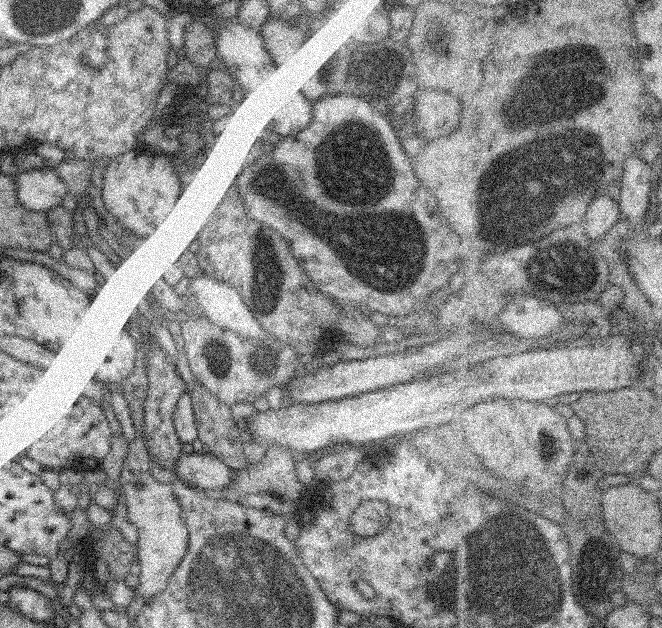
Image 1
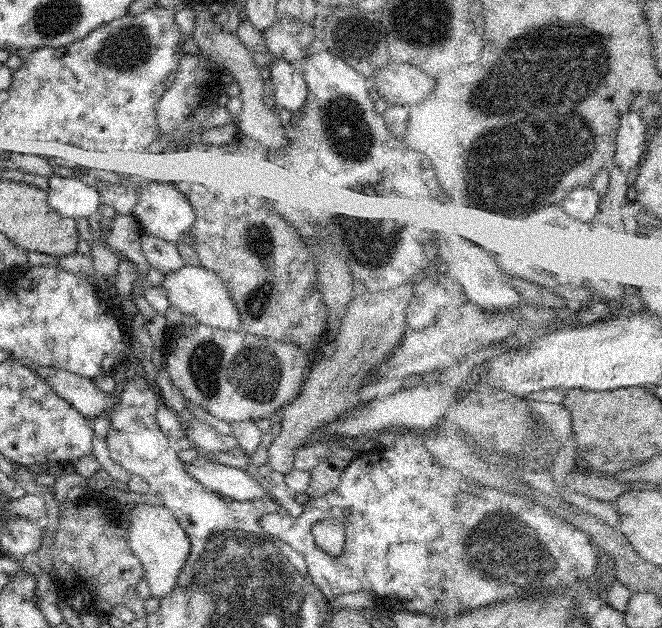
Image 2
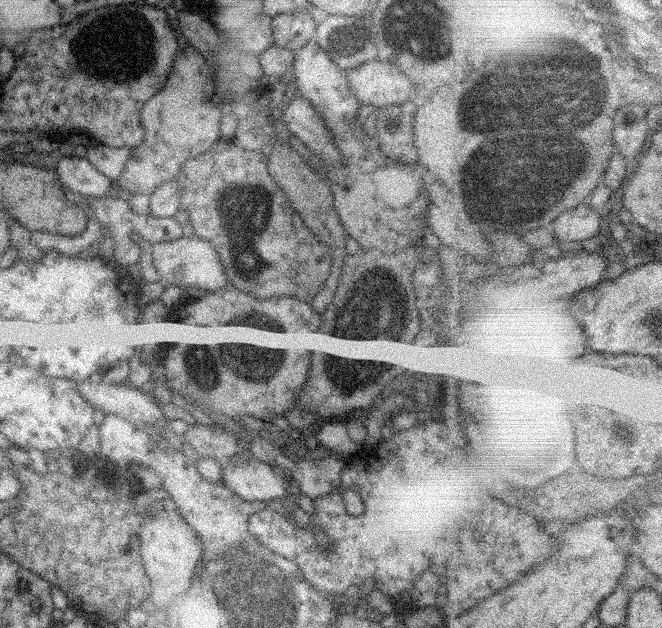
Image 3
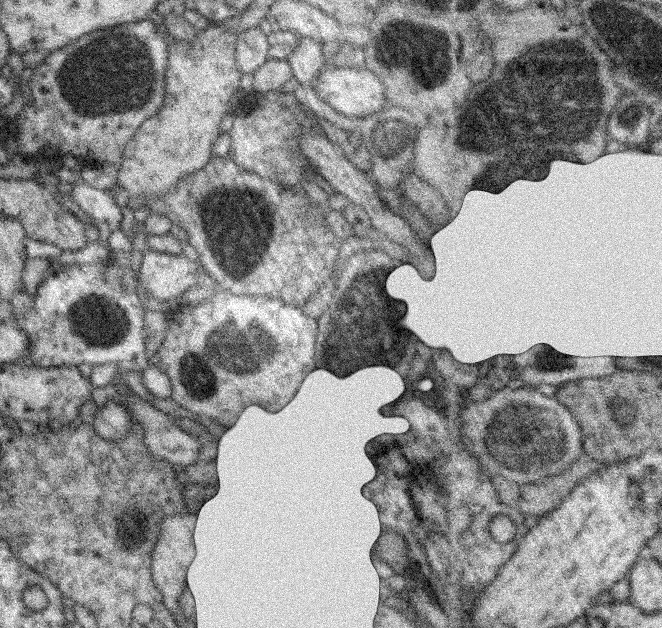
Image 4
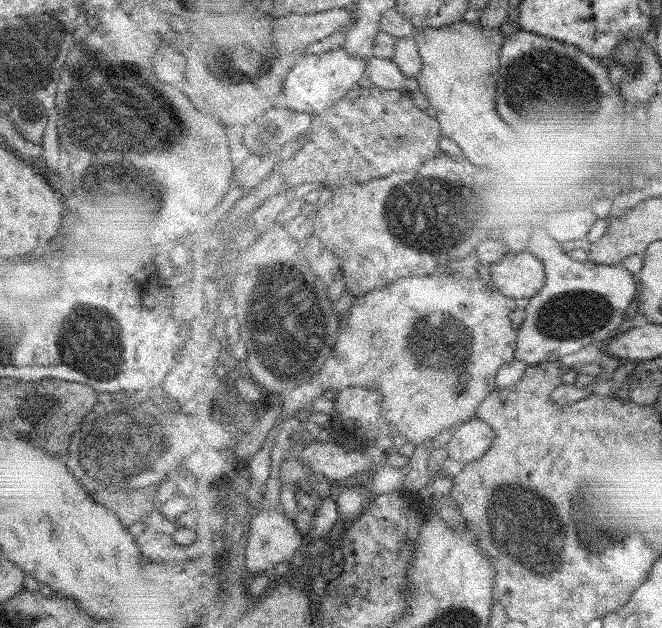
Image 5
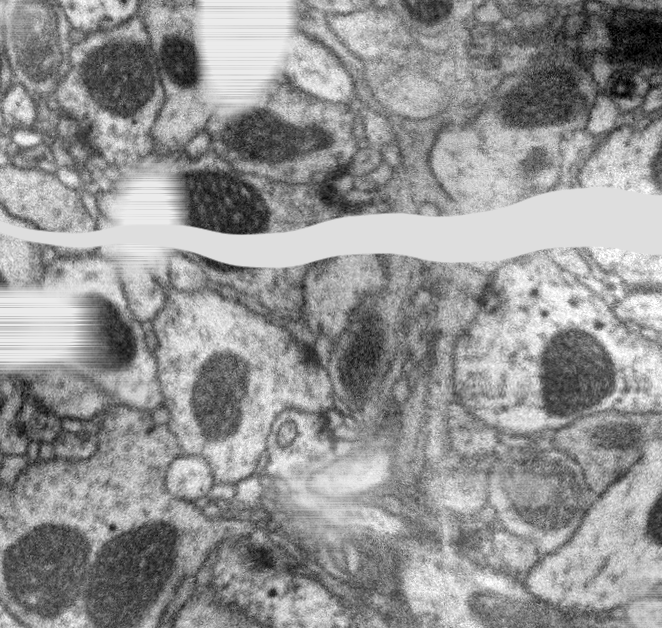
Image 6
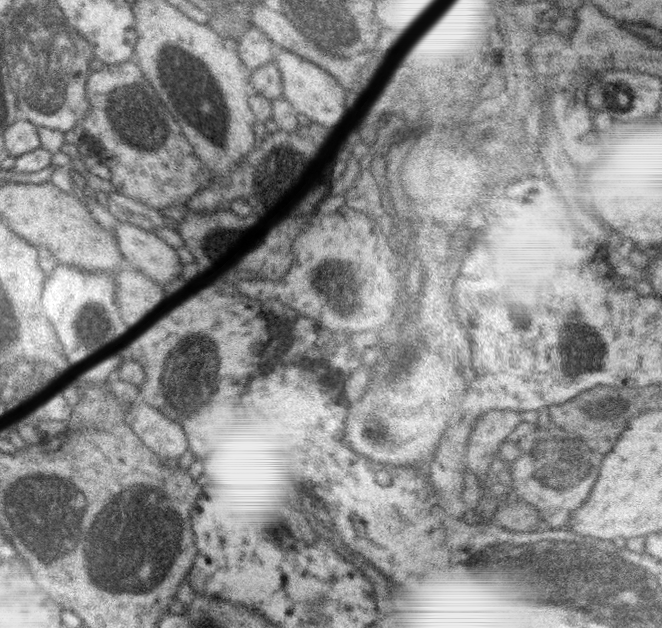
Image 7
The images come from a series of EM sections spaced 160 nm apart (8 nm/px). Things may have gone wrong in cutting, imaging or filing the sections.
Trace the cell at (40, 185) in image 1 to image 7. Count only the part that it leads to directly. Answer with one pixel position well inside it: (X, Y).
(149, 254)

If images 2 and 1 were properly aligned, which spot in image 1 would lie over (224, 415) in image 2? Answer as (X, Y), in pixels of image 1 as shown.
(235, 407)

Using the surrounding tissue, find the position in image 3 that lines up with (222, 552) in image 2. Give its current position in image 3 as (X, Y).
(222, 555)

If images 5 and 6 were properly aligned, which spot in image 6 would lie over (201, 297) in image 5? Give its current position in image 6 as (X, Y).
(448, 319)

